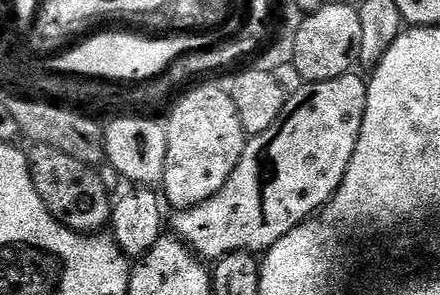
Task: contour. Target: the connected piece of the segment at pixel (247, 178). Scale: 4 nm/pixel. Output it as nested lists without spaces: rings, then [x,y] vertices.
[[[352,71],[341,75],[337,79],[304,83],[299,91],[290,94],[287,102],[281,107],[281,115],[277,115],[277,119],[273,119],[273,127],[269,127],[269,131],[261,131],[254,134],[248,140],[247,146],[243,148],[241,159],[237,163],[233,175],[229,175],[225,187],[221,187],[221,191],[217,191],[217,195],[205,199],[205,203],[195,205],[192,209],[180,209],[174,214],[175,218],[172,221],[170,218],[170,228],[171,225],[175,228],[172,229],[174,236],[178,237],[200,259],[208,259],[207,257],[218,259],[226,255],[226,253],[262,255],[273,247],[273,243],[277,243],[277,239],[289,235],[289,231],[293,231],[297,226],[303,224],[304,221],[314,218],[322,210],[323,206],[330,201],[332,195],[339,190],[341,179],[349,167],[349,159],[353,159],[353,151],[357,147],[357,139],[361,131],[361,123],[365,115],[365,103],[367,102],[367,81],[364,78],[359,78],[357,74],[358,72]]]

